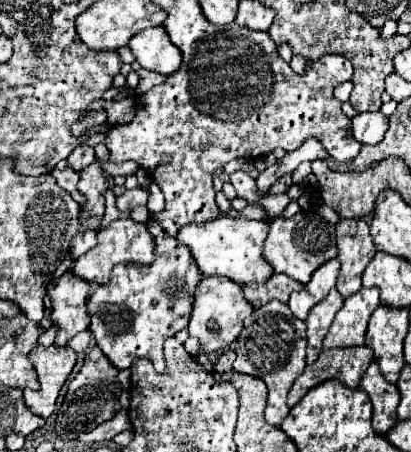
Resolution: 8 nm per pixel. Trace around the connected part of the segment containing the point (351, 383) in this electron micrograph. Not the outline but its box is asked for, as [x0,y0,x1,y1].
[288,345,374,407]

